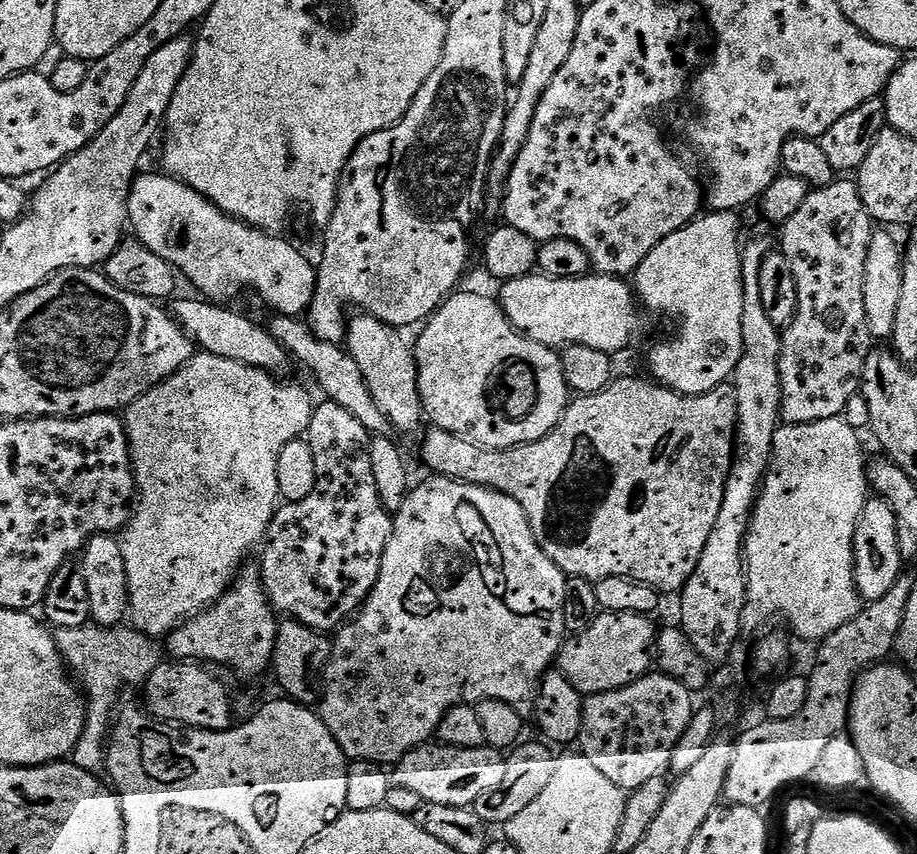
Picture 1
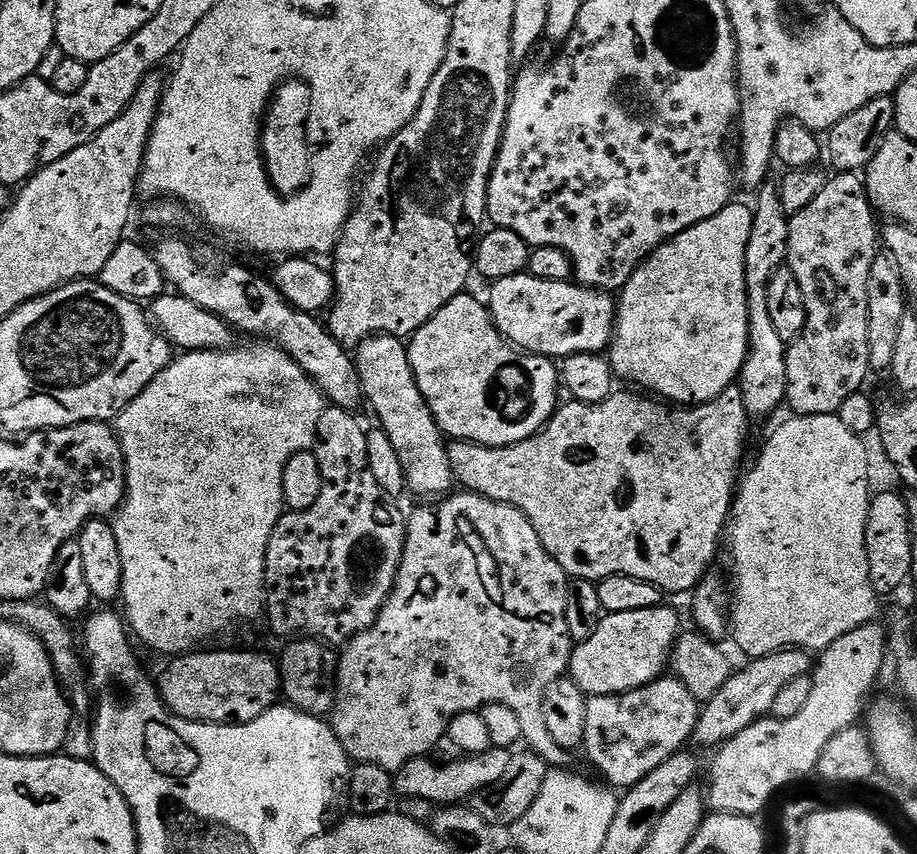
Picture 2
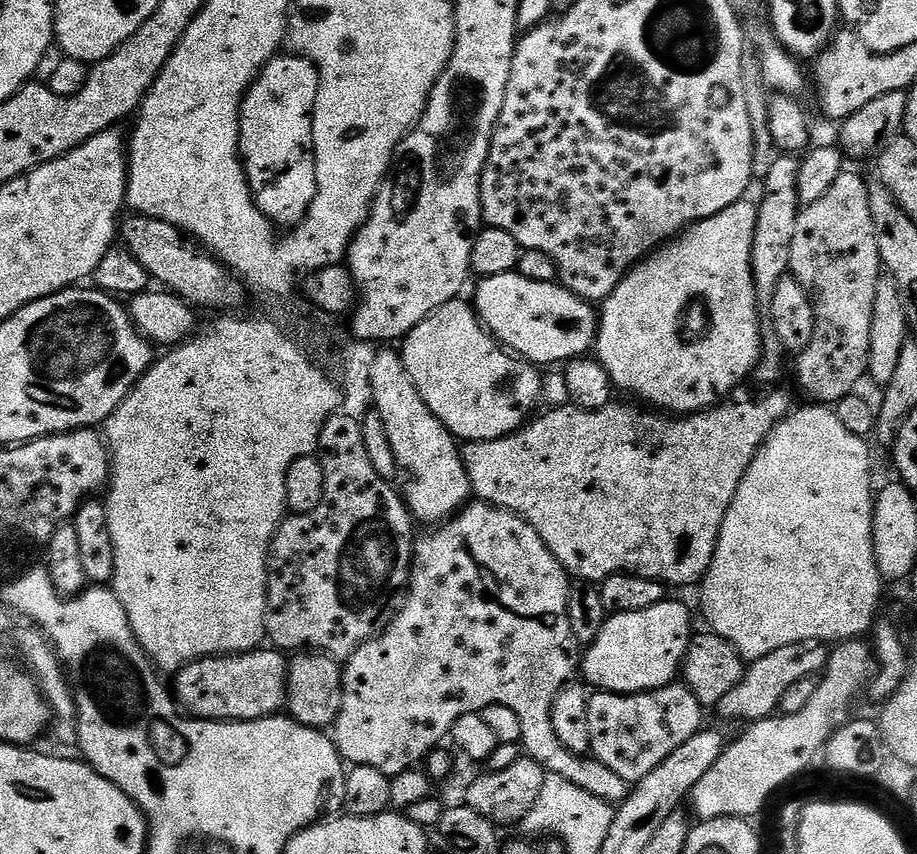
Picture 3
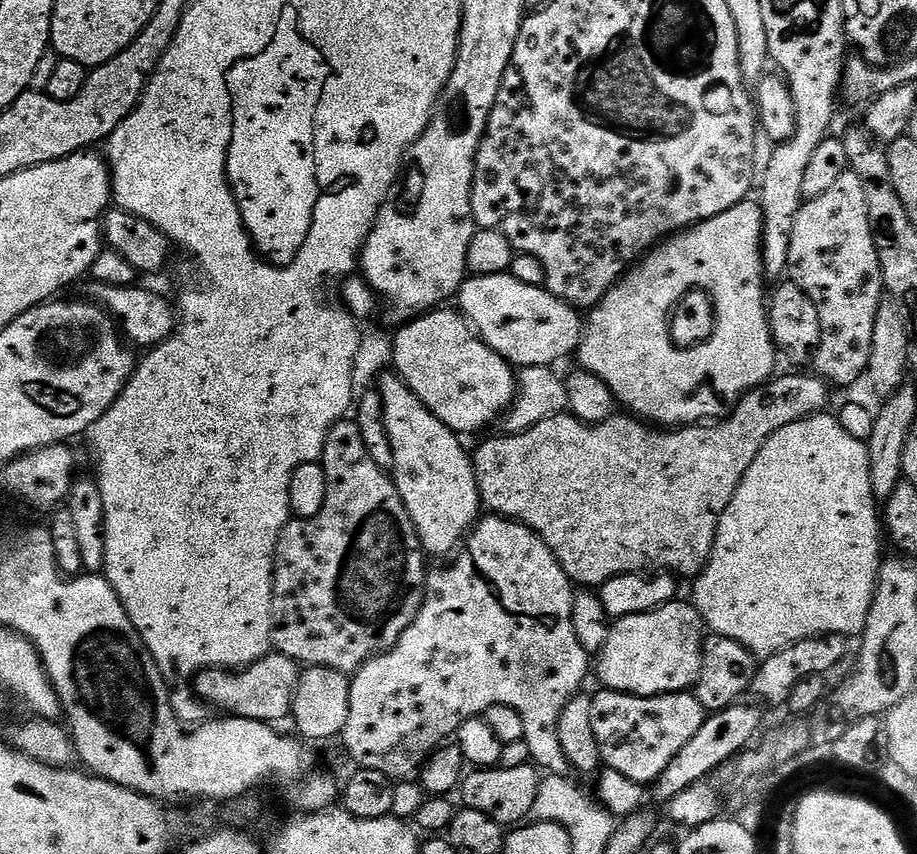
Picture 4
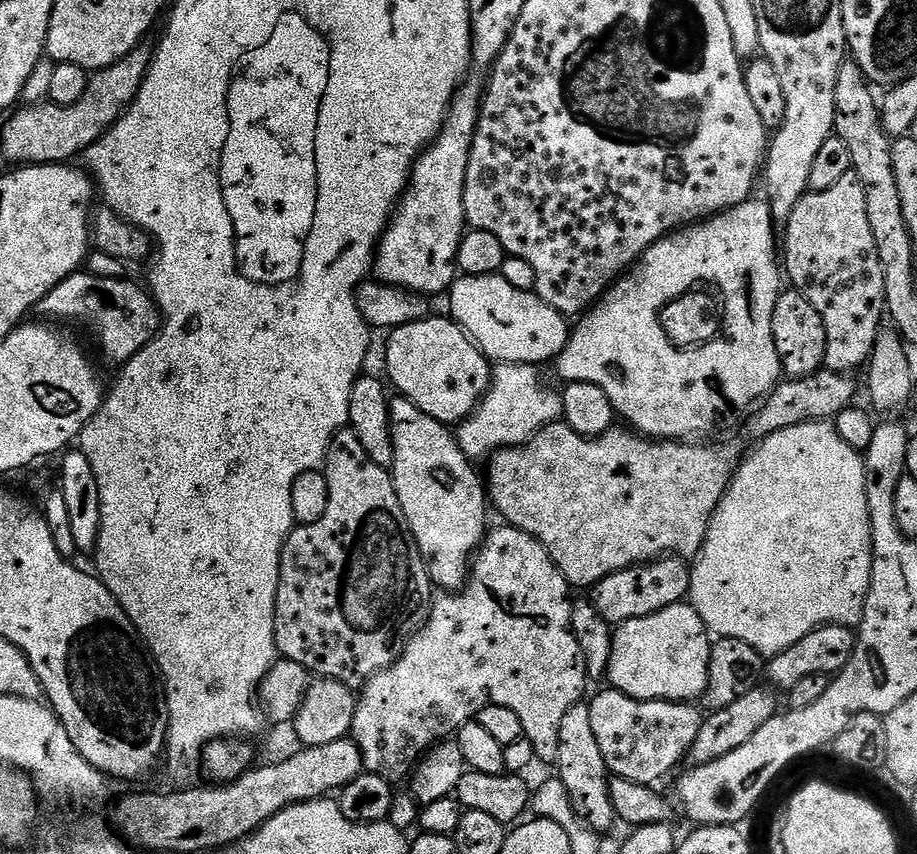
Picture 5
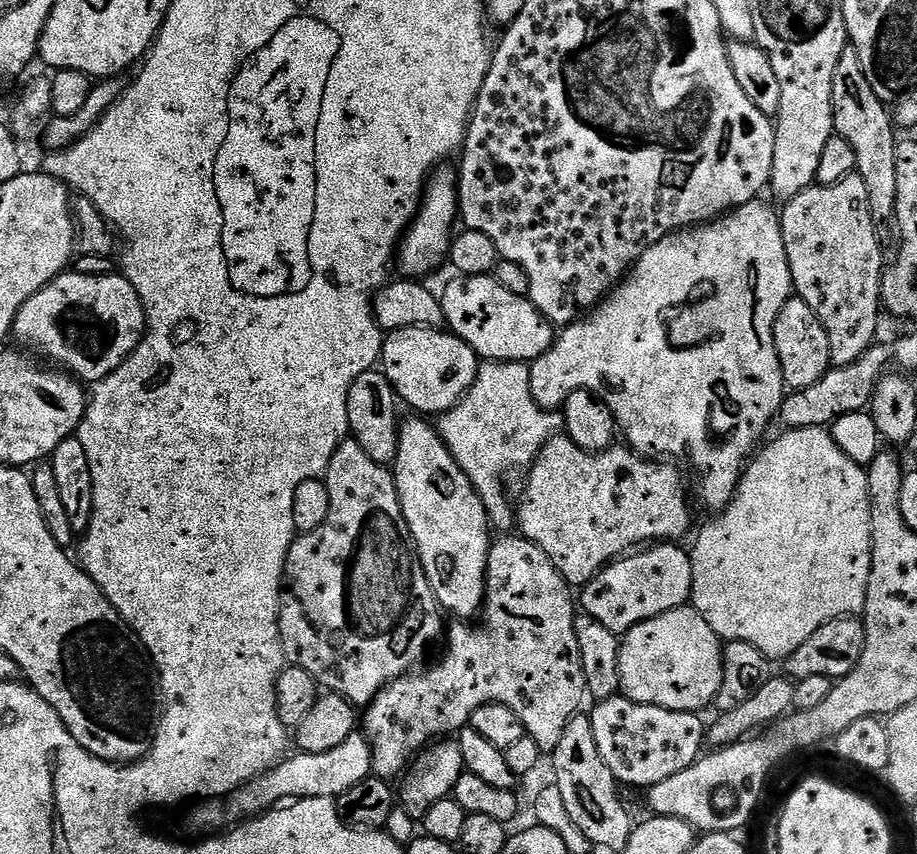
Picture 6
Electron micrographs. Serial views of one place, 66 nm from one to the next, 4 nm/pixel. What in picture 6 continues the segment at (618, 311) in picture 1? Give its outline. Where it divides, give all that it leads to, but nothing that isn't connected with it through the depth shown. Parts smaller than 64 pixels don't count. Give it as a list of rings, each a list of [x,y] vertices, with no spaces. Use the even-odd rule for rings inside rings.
[[[491,276],[451,277],[453,280],[439,293],[444,311],[445,325],[460,336],[476,352],[481,361],[531,362],[546,349],[554,339],[553,325],[541,314],[527,296],[510,294],[506,286]]]

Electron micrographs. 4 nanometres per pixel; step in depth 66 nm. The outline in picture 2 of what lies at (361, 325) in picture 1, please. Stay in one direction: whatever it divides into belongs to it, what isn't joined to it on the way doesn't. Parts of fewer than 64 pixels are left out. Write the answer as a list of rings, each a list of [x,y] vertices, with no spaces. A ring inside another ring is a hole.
[[[369,336],[354,349],[354,359],[363,395],[366,400],[368,396],[372,403],[372,408],[380,419],[377,420],[379,427],[384,429],[390,442],[394,442],[394,450],[397,451],[404,475],[408,478],[408,488],[420,496],[436,496],[435,498],[451,493],[454,477],[446,437],[436,425],[436,419],[424,400],[422,390],[418,390],[416,375],[408,357],[408,344],[398,336]]]

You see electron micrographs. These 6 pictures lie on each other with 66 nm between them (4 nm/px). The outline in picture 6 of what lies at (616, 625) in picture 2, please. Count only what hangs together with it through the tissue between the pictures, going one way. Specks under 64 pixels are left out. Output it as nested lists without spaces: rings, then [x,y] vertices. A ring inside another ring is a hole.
[[[691,606],[666,610],[666,614],[658,614],[658,618],[650,618],[634,626],[629,632],[624,633],[620,641],[618,654],[620,692],[628,699],[646,706],[662,706],[666,710],[703,713],[703,708],[715,701],[718,690],[722,686],[723,669],[724,644],[720,636],[714,634],[714,630],[710,630],[710,622],[706,622],[706,618],[702,618],[702,614],[698,614]]]

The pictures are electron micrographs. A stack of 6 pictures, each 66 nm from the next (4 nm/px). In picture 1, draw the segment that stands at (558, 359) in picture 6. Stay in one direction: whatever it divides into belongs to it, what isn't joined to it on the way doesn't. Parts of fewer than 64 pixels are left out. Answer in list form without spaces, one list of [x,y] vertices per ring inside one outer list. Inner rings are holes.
[[[736,212],[701,214],[691,220],[682,230],[662,238],[650,254],[637,266],[634,273],[634,288],[638,300],[645,309],[665,312],[668,316],[681,316],[680,329],[673,340],[664,340],[652,348],[648,356],[651,379],[666,388],[673,388],[684,396],[706,394],[733,379],[738,358],[742,358],[742,306],[744,283],[742,282],[742,239],[740,220]]]

